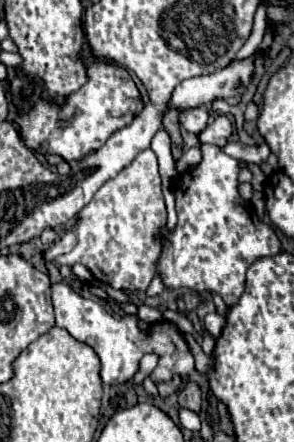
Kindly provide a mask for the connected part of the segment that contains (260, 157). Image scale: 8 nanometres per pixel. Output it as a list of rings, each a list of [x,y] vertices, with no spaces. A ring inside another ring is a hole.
[[[230,141],[226,143],[224,151],[230,155],[230,157],[236,157],[236,159],[242,159],[246,163],[262,163],[268,159],[270,155],[270,147],[266,143],[260,143],[260,145],[244,145],[244,143],[236,143],[236,141]]]

